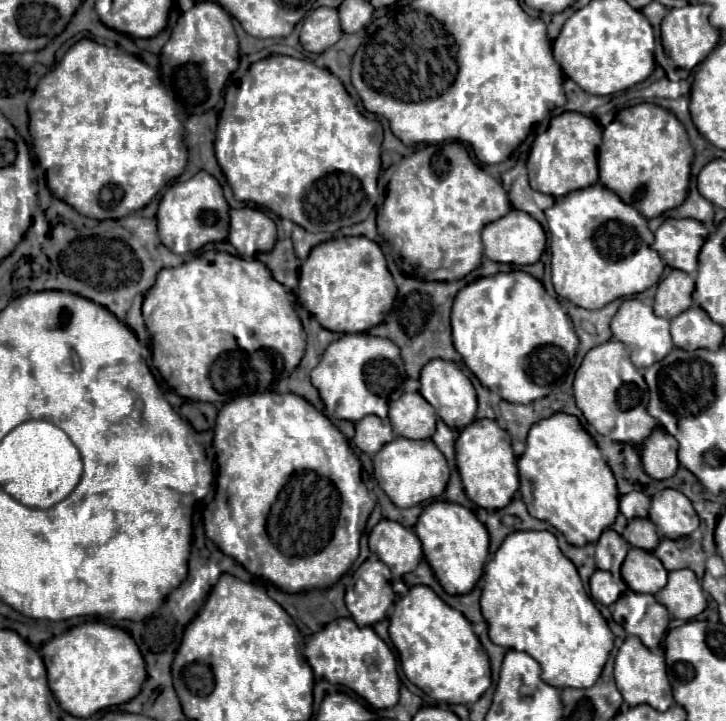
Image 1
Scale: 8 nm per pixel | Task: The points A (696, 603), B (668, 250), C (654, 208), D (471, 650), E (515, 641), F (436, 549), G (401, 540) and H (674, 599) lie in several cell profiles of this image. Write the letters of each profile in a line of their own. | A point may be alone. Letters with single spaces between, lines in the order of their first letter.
A H
B
C
D
E
F
G

